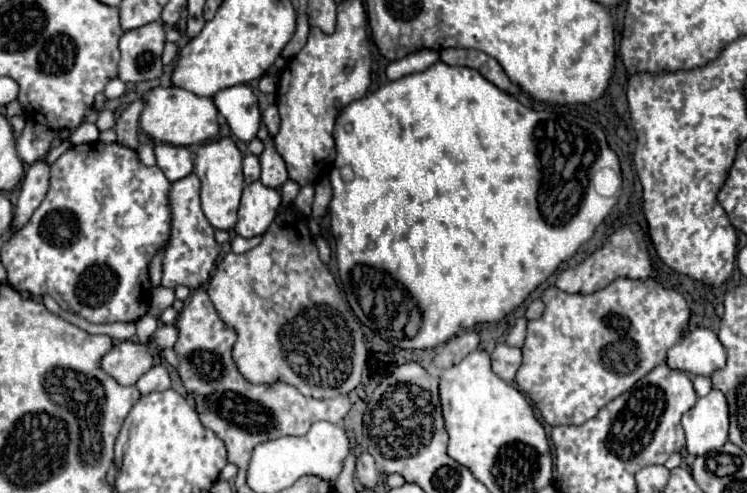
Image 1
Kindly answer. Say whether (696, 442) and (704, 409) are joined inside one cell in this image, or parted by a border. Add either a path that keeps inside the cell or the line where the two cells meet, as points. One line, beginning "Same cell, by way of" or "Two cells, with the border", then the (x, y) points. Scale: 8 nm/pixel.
Same cell, by way of (696, 426)

